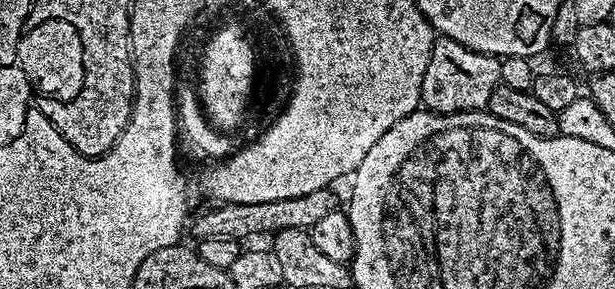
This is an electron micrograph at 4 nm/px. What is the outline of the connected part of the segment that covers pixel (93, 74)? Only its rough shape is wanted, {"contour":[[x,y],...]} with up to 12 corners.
{"contour":[[78,31],[85,126],[60,135],[81,156],[113,148],[130,120],[129,40]]}

